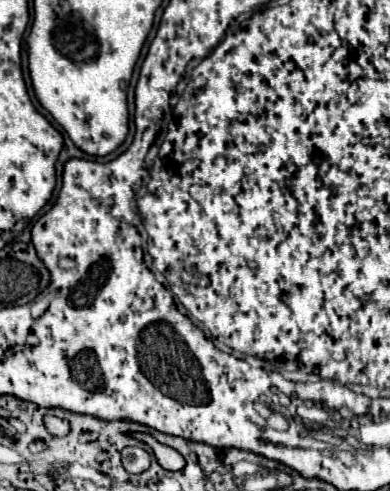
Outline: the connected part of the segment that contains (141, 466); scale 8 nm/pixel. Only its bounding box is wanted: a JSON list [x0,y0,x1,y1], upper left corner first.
[122,448,150,474]

